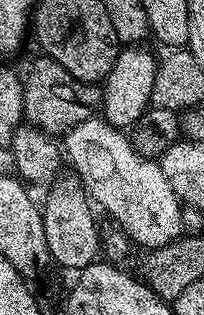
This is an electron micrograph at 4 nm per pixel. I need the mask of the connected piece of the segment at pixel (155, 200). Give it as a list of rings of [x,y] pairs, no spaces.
[[[96,115],[77,123],[62,134],[61,149],[66,160],[67,157],[71,160],[76,173],[74,176],[81,182],[88,198],[98,208],[100,205],[124,229],[120,230],[134,244],[136,241],[137,244],[144,245],[144,250],[150,251],[159,249],[170,241],[179,240],[183,233],[183,209],[179,197],[173,191],[173,187],[169,187],[169,179],[165,179],[165,175],[159,170],[158,160],[140,155],[131,145],[131,138],[124,130],[116,129],[114,125],[104,121],[102,116]]]

